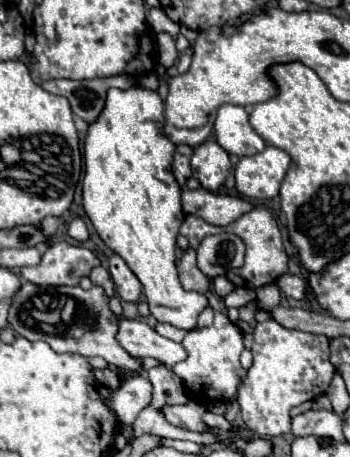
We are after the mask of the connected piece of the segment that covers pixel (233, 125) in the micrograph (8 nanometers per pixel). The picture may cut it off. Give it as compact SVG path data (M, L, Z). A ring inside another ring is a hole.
M222 105L222 107L218 109L216 123L214 123L214 133L218 135L216 141L220 143L220 147L224 147L228 153L238 155L238 157L256 155L256 153L264 151L264 147L266 147L264 139L250 127L250 123L248 123L248 113L246 113L244 107L240 107L240 105Z

